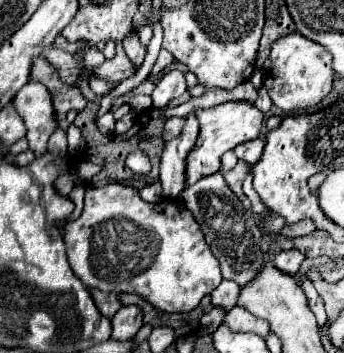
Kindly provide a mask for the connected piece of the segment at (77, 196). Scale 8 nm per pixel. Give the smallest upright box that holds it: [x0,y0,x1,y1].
[67,189,85,221]

